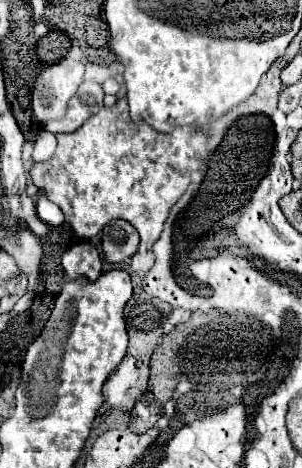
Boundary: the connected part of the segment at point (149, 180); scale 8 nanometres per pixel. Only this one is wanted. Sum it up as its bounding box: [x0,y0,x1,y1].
[29,98,207,273]

